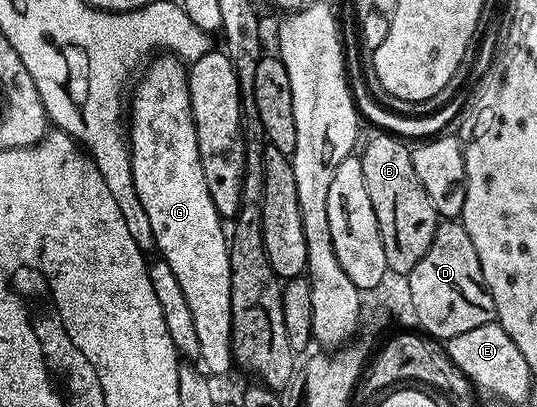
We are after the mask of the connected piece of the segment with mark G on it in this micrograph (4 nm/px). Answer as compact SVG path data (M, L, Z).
M158 54L145 65L141 73L142 81L135 83L134 101L128 104L128 143L130 146L130 165L132 166L132 182L136 186L136 198L140 198L140 206L144 206L144 214L148 214L148 222L152 226L154 246L157 255L172 268L172 274L176 274L180 282L180 290L184 292L184 299L192 310L192 323L196 326L196 339L200 342L198 356L202 360L201 367L207 373L222 376L234 364L234 351L230 348L230 331L232 330L232 278L230 277L230 246L228 232L222 229L223 217L218 215L216 206L212 202L212 194L208 194L208 182L204 182L204 166L200 166L200 150L196 142L196 126L192 118L192 106L190 105L190 91L188 90L187 65L179 57L173 54Z

